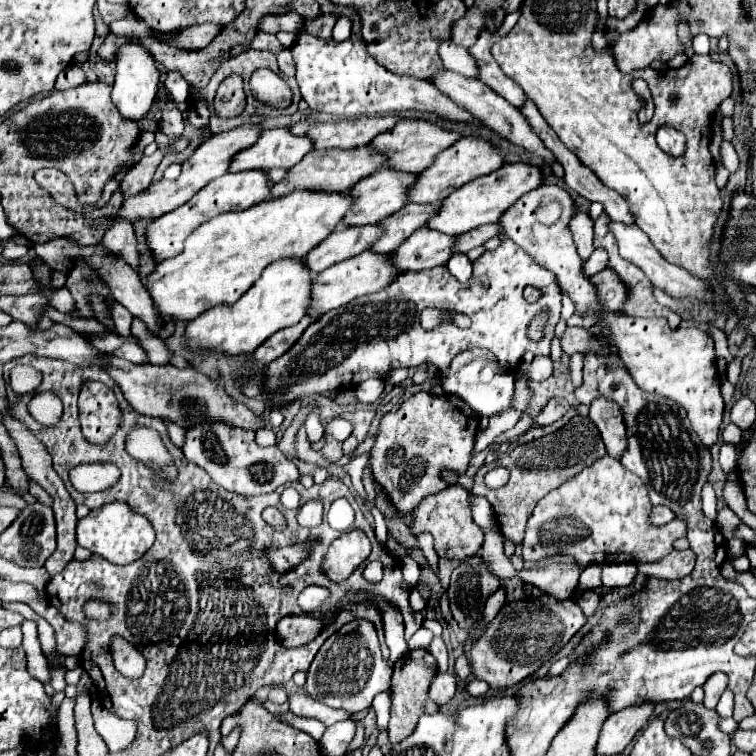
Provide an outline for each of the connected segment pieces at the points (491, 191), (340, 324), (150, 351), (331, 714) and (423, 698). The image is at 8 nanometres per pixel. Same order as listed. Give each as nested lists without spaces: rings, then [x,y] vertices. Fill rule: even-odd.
[[[504,164],[502,168],[464,184],[462,188],[454,190],[448,198],[444,198],[438,204],[438,212],[426,222],[426,228],[438,230],[448,236],[456,236],[470,232],[482,224],[498,222],[498,216],[502,216],[502,212],[506,212],[512,204],[516,204],[522,194],[538,188],[540,184],[542,174],[538,168],[528,164]]]
[[[502,236],[502,244],[500,248],[496,248],[494,252],[484,252],[476,262],[474,262],[474,272],[472,278],[468,282],[458,282],[446,266],[438,266],[438,268],[430,268],[430,270],[422,270],[422,272],[404,272],[400,276],[394,278],[392,284],[388,284],[386,288],[374,292],[374,294],[366,294],[360,296],[352,302],[348,302],[346,306],[340,306],[338,310],[332,310],[328,314],[324,314],[322,318],[314,320],[298,338],[298,342],[286,350],[286,354],[282,354],[280,358],[276,358],[274,362],[270,362],[264,370],[264,390],[270,396],[270,402],[274,408],[284,408],[304,396],[310,394],[320,394],[328,400],[336,400],[340,394],[354,390],[358,384],[362,384],[368,378],[384,378],[390,370],[394,368],[410,368],[410,366],[420,366],[424,362],[434,364],[438,370],[446,368],[446,364],[450,364],[450,360],[458,354],[464,352],[466,348],[486,348],[490,350],[498,362],[508,368],[514,370],[518,368],[518,364],[522,362],[524,352],[532,352],[532,354],[542,354],[542,356],[550,356],[550,340],[554,336],[554,326],[558,324],[561,317],[561,294],[556,283],[556,276],[552,272],[540,272],[540,264],[532,264],[532,258],[518,248],[512,240],[506,240],[506,236]],[[524,286],[536,286],[544,292],[544,296],[540,298],[540,302],[536,304],[528,304],[522,296]],[[424,308],[446,308],[448,312],[458,312],[458,314],[466,314],[472,324],[468,328],[458,328],[458,326],[436,326],[432,330],[424,330],[418,322],[420,322],[420,312]],[[542,310],[548,310],[548,322],[544,328],[544,336],[540,342],[534,342],[526,336],[528,324],[530,320],[540,314]]]
[[[134,318],[132,322],[132,334],[140,340],[140,346],[146,350],[150,364],[168,364],[168,348],[162,344],[160,338],[156,338],[154,334],[150,334],[146,330],[146,324],[140,322],[138,318]]]
[[[304,690],[290,692],[288,704],[290,704],[290,712],[292,714],[304,716],[304,718],[316,718],[322,724],[336,724],[340,720],[348,720],[350,718],[348,712],[328,708],[326,704],[318,704],[318,700],[314,700],[312,696],[308,696]]]
[[[422,648],[408,650],[406,656],[400,656],[396,660],[390,684],[390,724],[388,724],[388,734],[392,744],[410,736],[410,732],[414,732],[414,724],[418,724],[418,718],[422,714],[438,710],[438,706],[428,696],[428,686],[436,676],[436,672],[438,672],[436,660]]]

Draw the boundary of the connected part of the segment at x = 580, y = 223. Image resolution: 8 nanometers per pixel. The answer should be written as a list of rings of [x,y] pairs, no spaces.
[[[582,214],[582,216],[574,216],[570,220],[570,232],[572,232],[572,238],[576,242],[576,248],[578,248],[578,254],[586,260],[590,258],[590,254],[594,252],[594,246],[592,246],[592,218],[588,214]]]

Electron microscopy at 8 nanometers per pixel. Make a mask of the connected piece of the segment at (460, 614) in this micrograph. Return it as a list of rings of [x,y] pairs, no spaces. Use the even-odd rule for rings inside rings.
[[[466,558],[452,572],[448,596],[450,610],[460,628],[468,630],[480,620],[480,612],[488,596],[500,588],[500,580],[492,576],[482,558]]]

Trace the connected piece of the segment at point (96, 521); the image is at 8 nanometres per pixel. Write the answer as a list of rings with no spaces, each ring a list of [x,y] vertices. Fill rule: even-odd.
[[[110,502],[98,510],[90,510],[88,516],[78,520],[76,540],[82,548],[88,548],[92,554],[106,558],[112,564],[130,564],[152,548],[154,528],[144,516],[130,512],[128,504]]]

